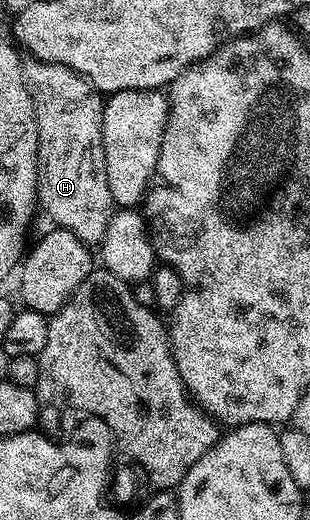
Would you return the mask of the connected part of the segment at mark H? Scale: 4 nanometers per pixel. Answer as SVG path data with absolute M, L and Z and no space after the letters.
M29 59L24 64L24 81L28 83L28 93L34 102L38 122L39 203L48 211L55 227L70 230L70 234L86 245L99 245L114 211L110 182L106 182L106 154L102 142L105 97L96 91L88 79L74 70L61 64L43 64L41 60Z

